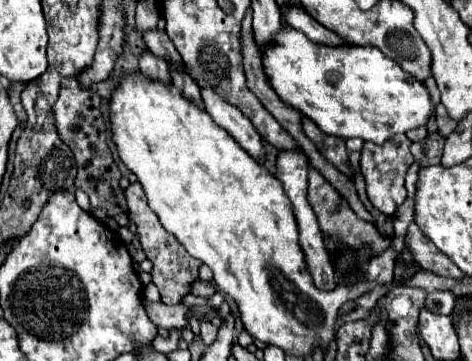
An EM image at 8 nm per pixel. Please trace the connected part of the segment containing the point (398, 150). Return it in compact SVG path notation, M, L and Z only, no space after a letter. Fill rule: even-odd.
M401 135L401 137L393 137L383 145L375 145L375 143L365 143L361 149L361 173L365 177L367 183L367 195L369 201L373 203L375 209L379 209L381 213L393 217L397 207L405 201L407 197L407 189L405 189L405 173L409 169L409 165L415 161L411 151L411 141Z

